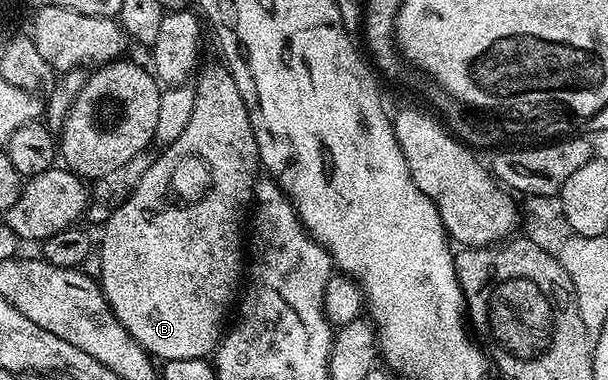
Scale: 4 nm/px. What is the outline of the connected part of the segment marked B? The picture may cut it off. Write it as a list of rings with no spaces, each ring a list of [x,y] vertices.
[[[221,61],[210,62],[197,71],[196,81],[193,83],[194,103],[192,104],[192,117],[188,120],[184,132],[176,136],[172,145],[161,151],[159,158],[151,161],[148,172],[140,180],[134,191],[106,217],[102,230],[102,278],[100,285],[105,293],[115,316],[133,338],[151,354],[155,359],[166,361],[168,359],[198,359],[209,357],[218,347],[226,323],[228,310],[240,290],[240,283],[244,278],[244,234],[242,238],[242,225],[247,225],[248,211],[254,201],[254,188],[256,179],[260,174],[258,161],[258,145],[256,136],[252,132],[252,124],[248,116],[248,108],[244,104],[244,96],[240,96],[240,88],[236,88],[236,80]]]

